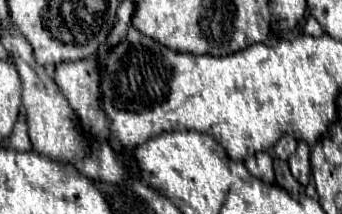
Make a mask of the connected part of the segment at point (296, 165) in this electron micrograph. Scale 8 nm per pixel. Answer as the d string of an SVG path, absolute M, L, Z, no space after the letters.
M300 141L298 143L298 149L296 153L288 159L288 165L290 165L290 171L294 175L294 179L300 183L300 185L308 185L308 179L310 179L310 147L308 143Z

